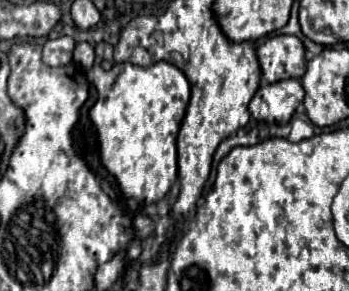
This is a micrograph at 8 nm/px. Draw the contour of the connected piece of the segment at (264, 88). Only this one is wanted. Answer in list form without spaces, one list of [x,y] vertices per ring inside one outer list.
[[[283,79],[277,83],[263,83],[249,103],[249,111],[257,121],[285,125],[293,117],[305,91],[299,79]]]

